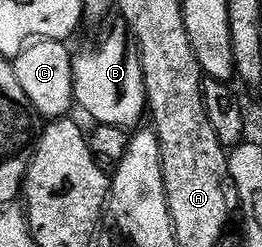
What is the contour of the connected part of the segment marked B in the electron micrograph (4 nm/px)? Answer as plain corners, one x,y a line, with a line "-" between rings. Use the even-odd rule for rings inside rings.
116,22
105,34
100,49
78,64
78,71
74,76
74,100
93,116
96,124
129,126
140,115
145,115
142,66
130,43
130,33
123,23

